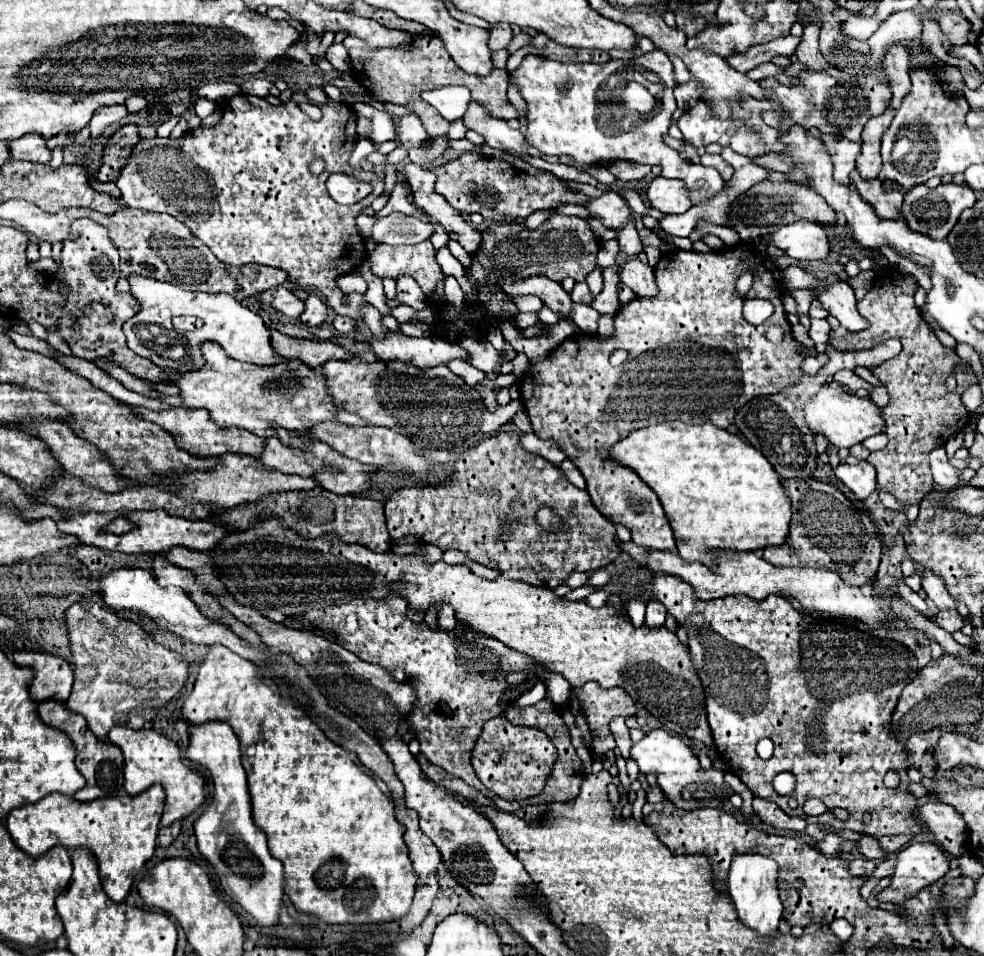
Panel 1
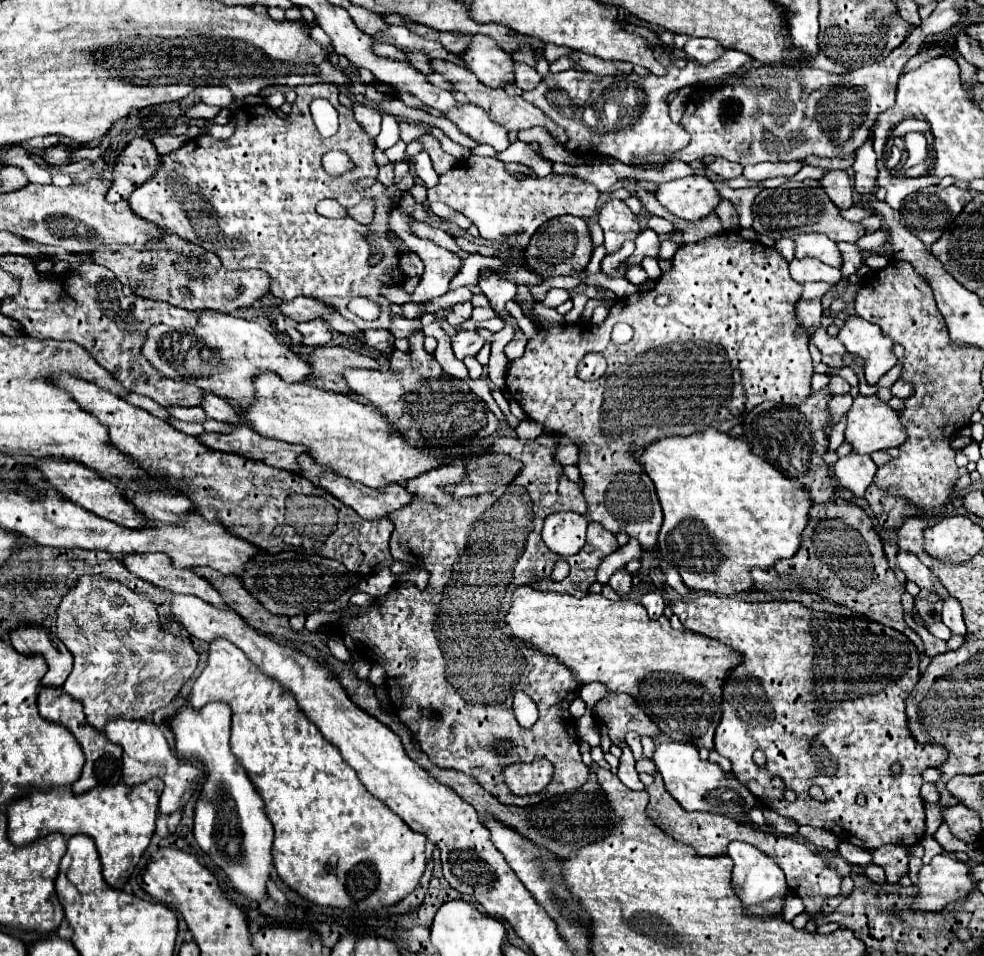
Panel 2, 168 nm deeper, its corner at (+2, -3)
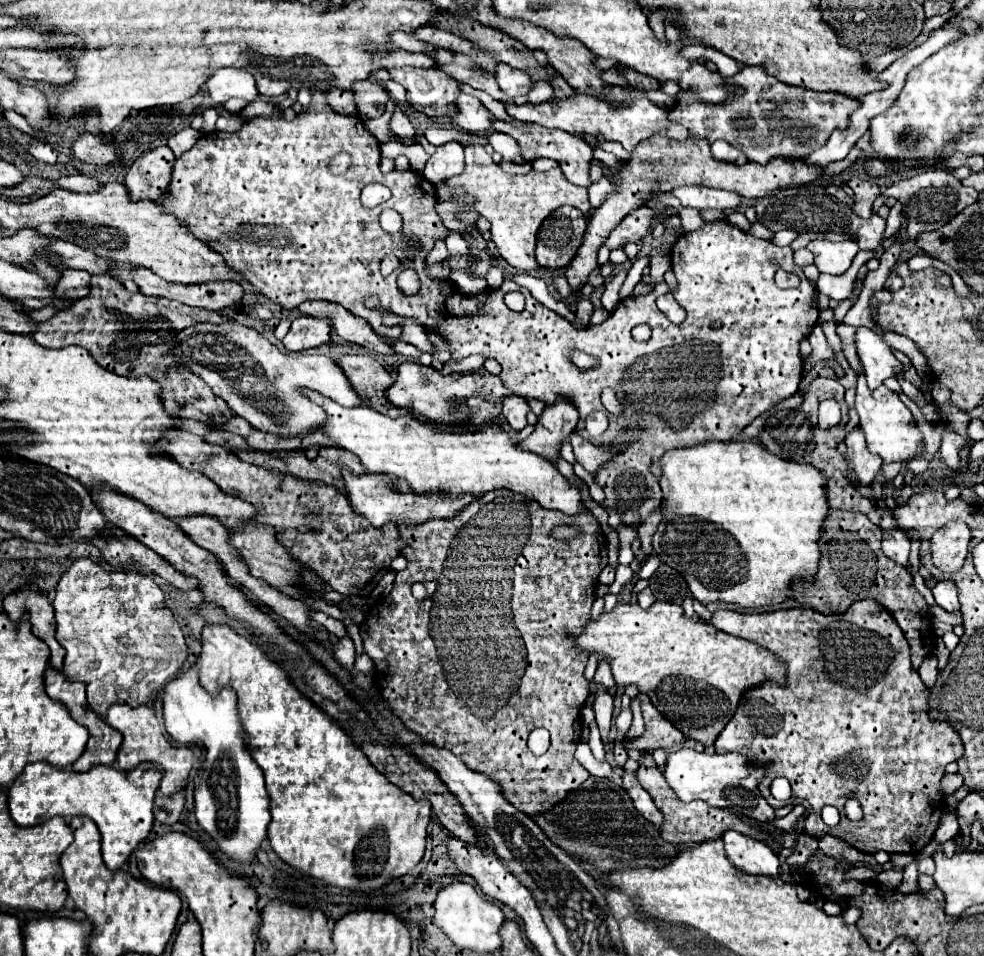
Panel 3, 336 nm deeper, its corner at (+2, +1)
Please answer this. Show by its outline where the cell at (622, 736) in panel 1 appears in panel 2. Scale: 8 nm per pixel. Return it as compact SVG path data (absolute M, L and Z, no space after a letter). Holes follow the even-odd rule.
M624 747L622 751L622 757L620 757L620 767L618 767L618 777L620 781L630 787L630 789L644 789L644 785L640 783L638 779L638 773L634 769L634 757L632 757L632 751L630 747Z

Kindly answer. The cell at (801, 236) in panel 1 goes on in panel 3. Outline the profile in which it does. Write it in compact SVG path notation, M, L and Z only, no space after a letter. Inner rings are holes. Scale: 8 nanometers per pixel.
M816 239L816 241L810 241L806 245L806 249L810 249L814 253L814 265L822 273L842 275L850 267L854 255L858 253L858 243L852 239L840 241L840 243Z

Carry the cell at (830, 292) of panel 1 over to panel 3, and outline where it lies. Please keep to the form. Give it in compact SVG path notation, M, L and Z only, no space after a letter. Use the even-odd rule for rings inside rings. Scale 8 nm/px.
M868 327L856 329L856 347L870 389L876 389L878 385L882 385L884 379L894 377L904 367L894 357L892 347L882 339L882 335Z

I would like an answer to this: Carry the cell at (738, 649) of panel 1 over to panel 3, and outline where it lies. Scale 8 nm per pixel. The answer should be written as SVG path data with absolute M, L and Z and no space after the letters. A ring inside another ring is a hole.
M856 601L846 613L834 615L824 615L806 607L768 613L718 609L706 623L728 635L766 647L786 665L784 685L764 681L742 693L734 717L714 743L716 753L740 753L752 761L764 763L766 775L760 781L760 793L772 807L782 807L782 801L770 795L770 783L774 777L786 777L792 785L792 795L810 801L812 811L804 821L804 831L812 837L832 833L864 853L920 853L940 823L938 805L942 805L942 797L938 795L938 783L944 775L944 767L950 761L958 761L964 747L958 733L948 723L928 719L928 689L912 669L910 647L890 613L876 601ZM846 797L858 799L864 811L860 821L850 821L844 815ZM824 805L834 805L840 811L838 827L824 825L820 817Z

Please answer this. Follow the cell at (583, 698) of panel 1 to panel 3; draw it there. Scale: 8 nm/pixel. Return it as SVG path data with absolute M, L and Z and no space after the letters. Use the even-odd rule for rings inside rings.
M638 695L636 699L644 699L644 735L634 737L634 739L624 739L622 745L626 749L640 749L640 751L652 751L652 749L672 749L676 747L680 741L684 741L684 735L670 723L666 721L656 707L650 703L650 699L646 695Z

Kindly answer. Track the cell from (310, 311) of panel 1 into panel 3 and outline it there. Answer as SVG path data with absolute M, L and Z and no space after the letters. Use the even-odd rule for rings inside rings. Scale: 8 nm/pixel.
M300 315L292 319L292 327L288 335L282 339L288 351L304 351L310 347L318 347L330 341L330 325L324 319Z

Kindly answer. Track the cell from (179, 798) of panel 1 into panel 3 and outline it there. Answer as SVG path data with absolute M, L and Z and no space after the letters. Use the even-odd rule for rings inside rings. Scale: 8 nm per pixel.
M126 703L124 705L112 705L108 709L106 723L110 727L114 727L116 731L120 731L122 737L124 737L124 741L122 741L122 745L118 749L118 759L116 759L118 767L122 771L130 771L136 765L144 763L144 761L150 761L158 769L162 769L162 773L164 773L162 783L160 783L160 793L162 795L170 797L170 795L174 795L174 793L178 793L178 791L182 791L186 787L190 769L198 761L198 757L200 757L200 749L196 749L192 745L172 745L166 739L162 727L160 727L160 723L158 723L158 719L156 719L156 715L154 715L154 711L150 707L140 705L140 707L132 709Z

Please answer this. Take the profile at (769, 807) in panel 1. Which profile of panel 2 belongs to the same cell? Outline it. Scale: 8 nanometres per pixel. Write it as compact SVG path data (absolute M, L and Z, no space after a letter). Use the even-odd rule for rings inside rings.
M802 825L798 829L798 833L808 841L808 843L814 843L816 847L822 847L826 851L836 851L838 849L838 837L826 829L816 829L816 827L808 827L808 825Z

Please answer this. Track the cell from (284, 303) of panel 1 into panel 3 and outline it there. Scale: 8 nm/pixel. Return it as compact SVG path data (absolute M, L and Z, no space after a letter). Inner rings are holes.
M304 301L304 303L298 305L298 311L302 315L326 319L328 323L332 323L334 331L348 343L368 347L370 351L376 351L376 353L382 353L382 355L394 353L392 347L386 345L382 339L378 343L378 335L374 333L374 329L364 319L348 313L342 305L328 303L328 301Z

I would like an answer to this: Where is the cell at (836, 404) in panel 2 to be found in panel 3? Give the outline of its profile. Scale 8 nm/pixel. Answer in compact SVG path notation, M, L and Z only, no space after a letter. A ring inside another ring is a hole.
M842 351L836 353L836 360L838 361L838 363L840 364L841 368L845 373L844 377L839 379L839 382L843 385L844 388L850 388L856 385L857 375L851 369Z

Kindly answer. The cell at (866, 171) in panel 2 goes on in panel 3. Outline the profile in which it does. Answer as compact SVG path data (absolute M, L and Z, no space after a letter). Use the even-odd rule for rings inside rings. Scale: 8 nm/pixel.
M850 177L848 187L854 191L856 203L854 203L854 213L868 219L872 215L872 203L880 195L880 187L872 179L864 177Z

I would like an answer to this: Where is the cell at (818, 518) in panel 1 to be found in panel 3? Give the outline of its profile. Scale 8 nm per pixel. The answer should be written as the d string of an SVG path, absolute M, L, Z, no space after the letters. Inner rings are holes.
M832 511L826 517L826 523L822 525L820 561L816 579L792 581L792 593L800 605L812 607L820 613L844 613L852 603L864 599L880 603L904 631L912 649L912 665L914 669L918 669L922 659L936 649L936 633L924 611L926 601L914 589L912 575L908 573L906 567L896 565L892 559L884 557L880 541L882 541L880 527L870 523L870 519L864 513Z

